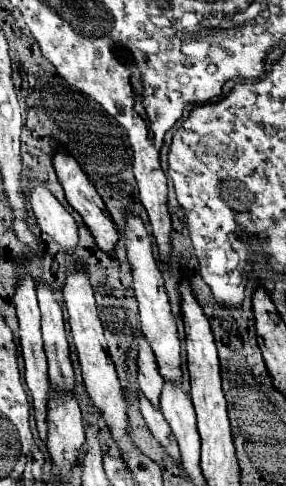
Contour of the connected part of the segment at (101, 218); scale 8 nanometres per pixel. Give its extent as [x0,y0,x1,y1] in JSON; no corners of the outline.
[53,149,119,259]

